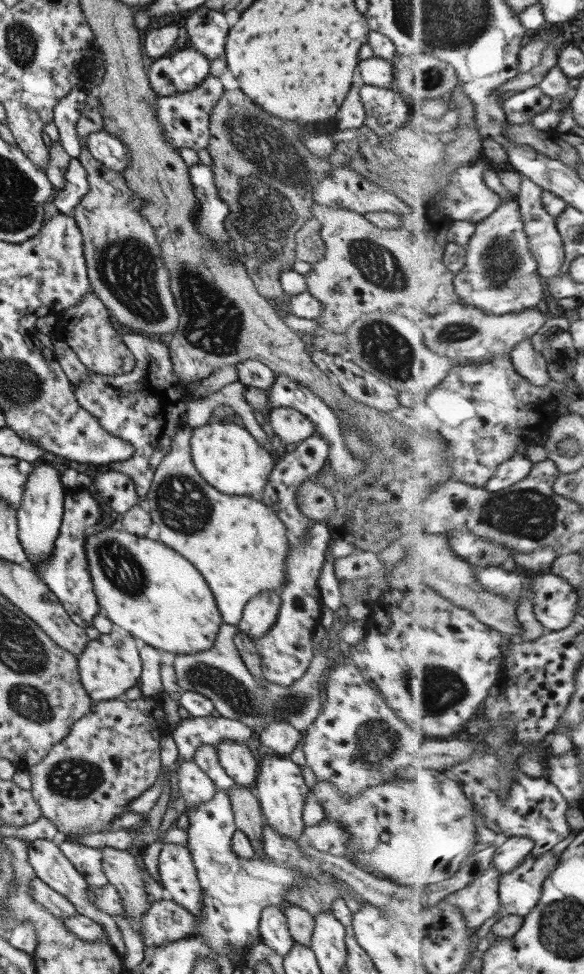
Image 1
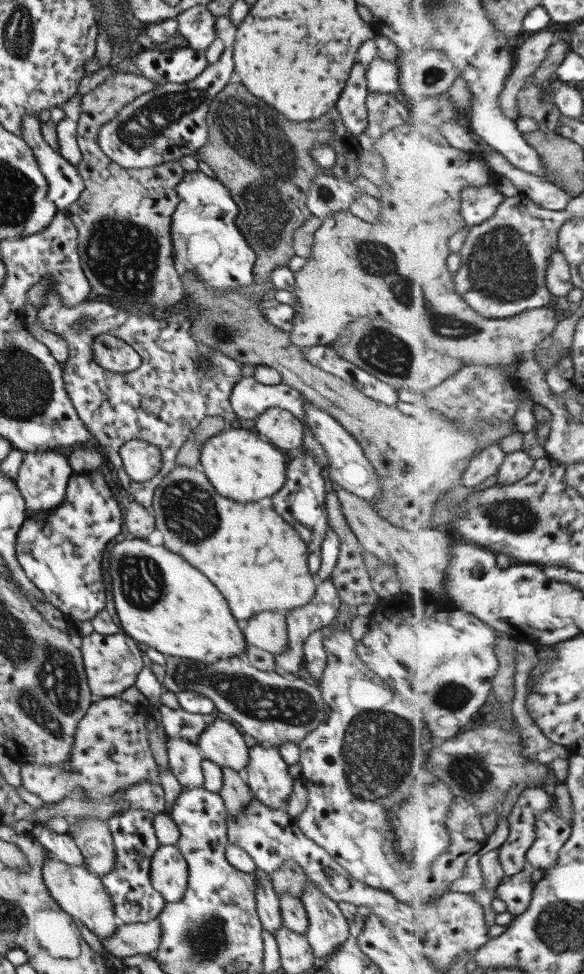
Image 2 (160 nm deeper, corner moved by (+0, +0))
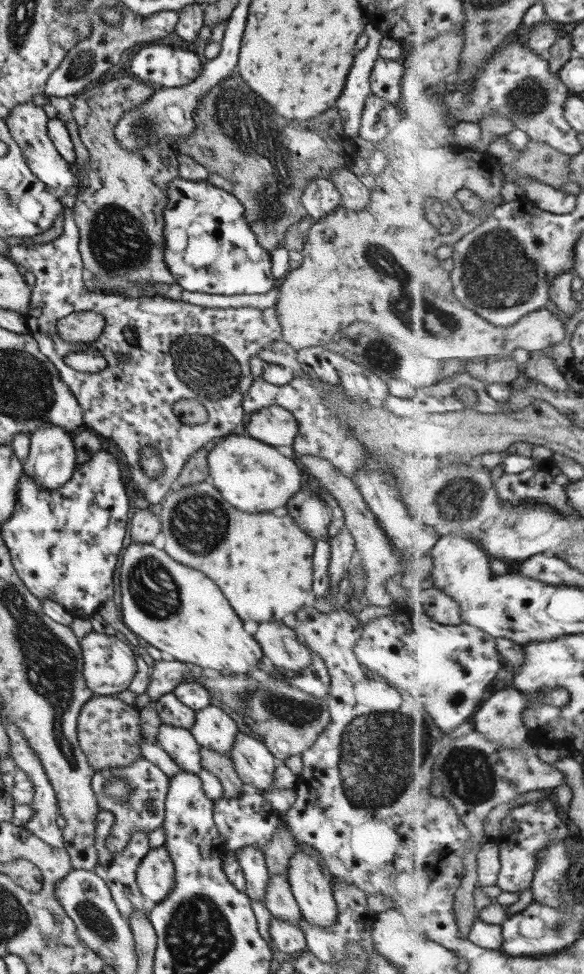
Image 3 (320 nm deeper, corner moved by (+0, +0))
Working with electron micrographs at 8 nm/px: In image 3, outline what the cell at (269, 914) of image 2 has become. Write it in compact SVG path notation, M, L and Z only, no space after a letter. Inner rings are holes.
M243 847L232 851L244 876L244 893L249 899L263 900L269 872L262 851L257 847Z

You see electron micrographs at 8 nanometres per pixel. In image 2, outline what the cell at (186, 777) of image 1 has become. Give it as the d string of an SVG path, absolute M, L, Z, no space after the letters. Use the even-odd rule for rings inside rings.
M166 737L167 764L182 787L198 787L203 784L198 747L184 738Z

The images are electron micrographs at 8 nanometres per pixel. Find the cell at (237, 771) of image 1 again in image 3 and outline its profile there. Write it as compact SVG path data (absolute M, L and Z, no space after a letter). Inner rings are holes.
M216 703L209 704L201 710L194 711L194 721L188 730L199 747L207 747L215 752L227 755L234 741L237 730L241 727L238 720L226 709Z

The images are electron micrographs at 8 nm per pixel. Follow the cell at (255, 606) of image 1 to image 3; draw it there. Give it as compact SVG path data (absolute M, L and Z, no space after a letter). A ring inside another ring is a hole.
M286 620L259 622L252 637L259 643L263 657L275 667L301 672L311 663L309 650L296 639Z

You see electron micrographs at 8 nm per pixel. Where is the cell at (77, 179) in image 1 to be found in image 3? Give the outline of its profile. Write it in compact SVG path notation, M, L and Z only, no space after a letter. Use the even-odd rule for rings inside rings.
M31 102L17 104L9 110L4 123L12 136L13 142L22 152L25 164L29 171L39 180L49 194L60 199L71 186L75 186L76 180L70 168L71 165L61 158L61 155L51 144L46 135L47 116L43 113L43 108L33 105Z

